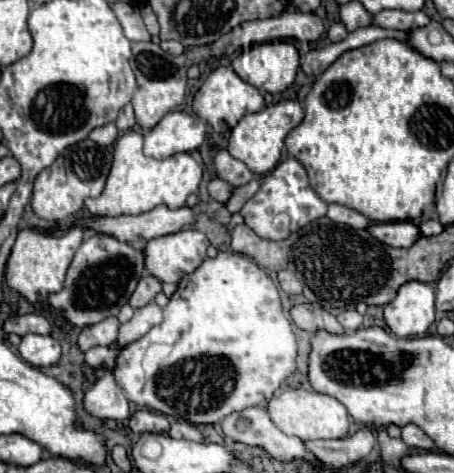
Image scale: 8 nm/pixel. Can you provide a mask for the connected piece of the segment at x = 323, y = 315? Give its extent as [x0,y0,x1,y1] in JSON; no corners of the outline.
[290,303,344,333]

